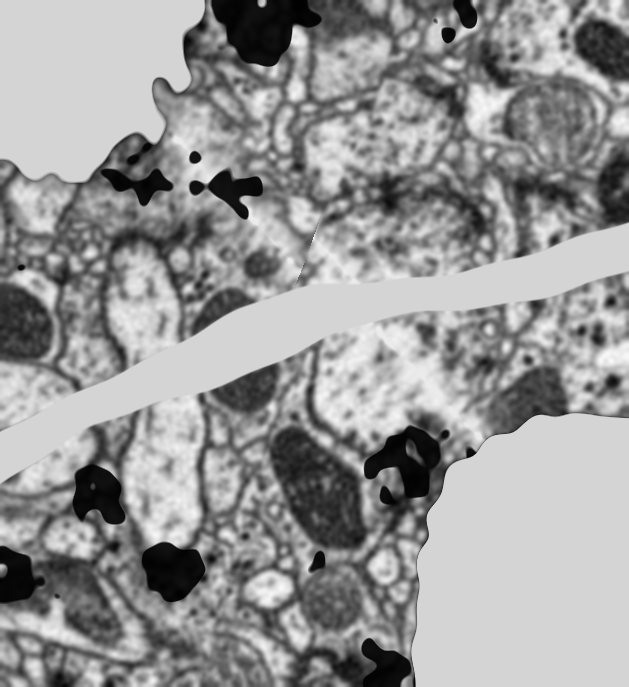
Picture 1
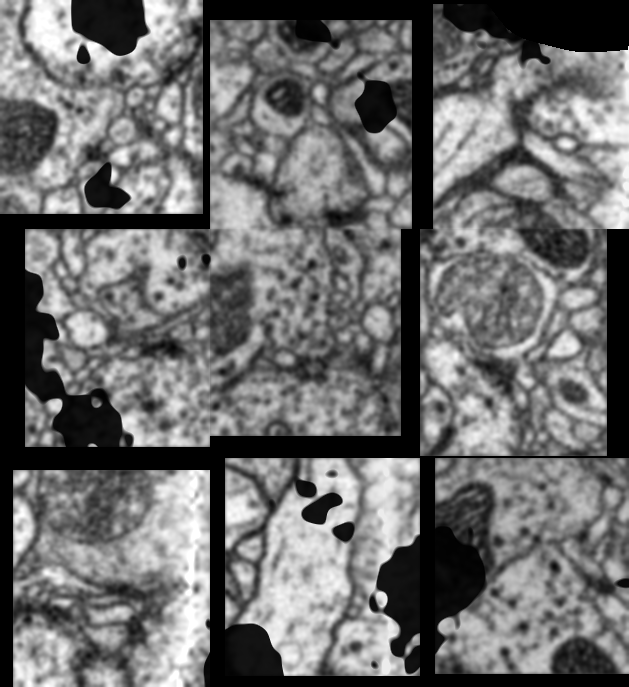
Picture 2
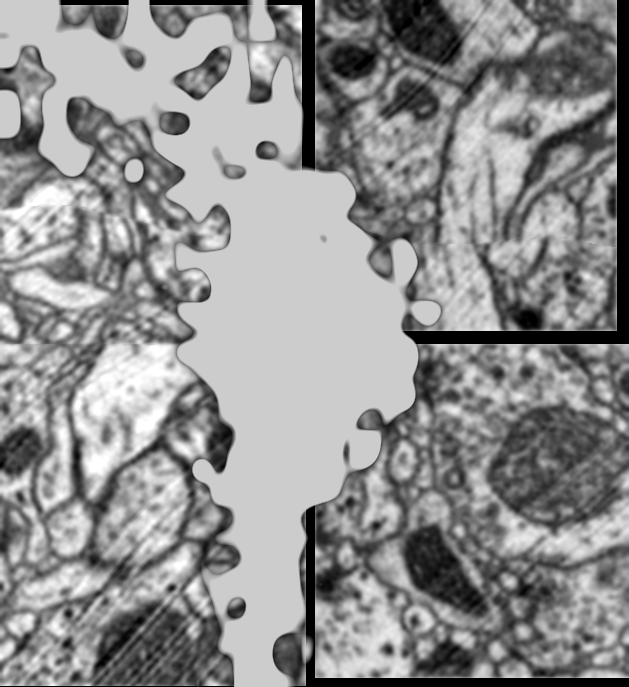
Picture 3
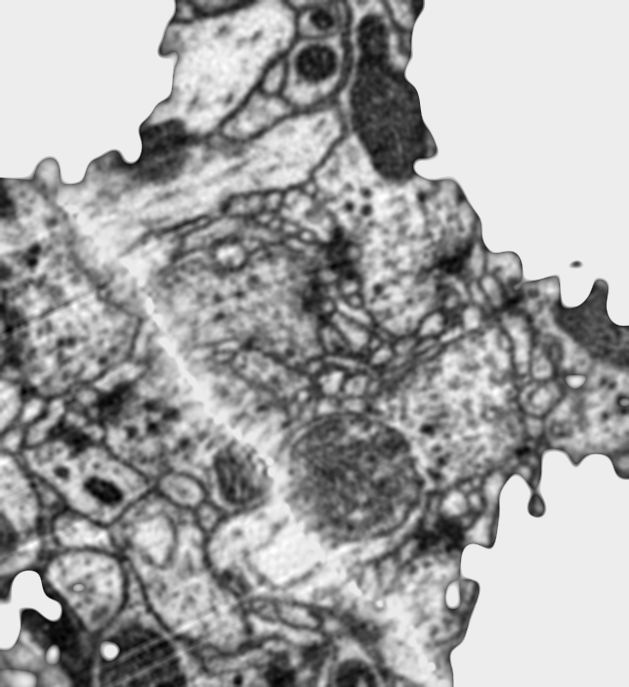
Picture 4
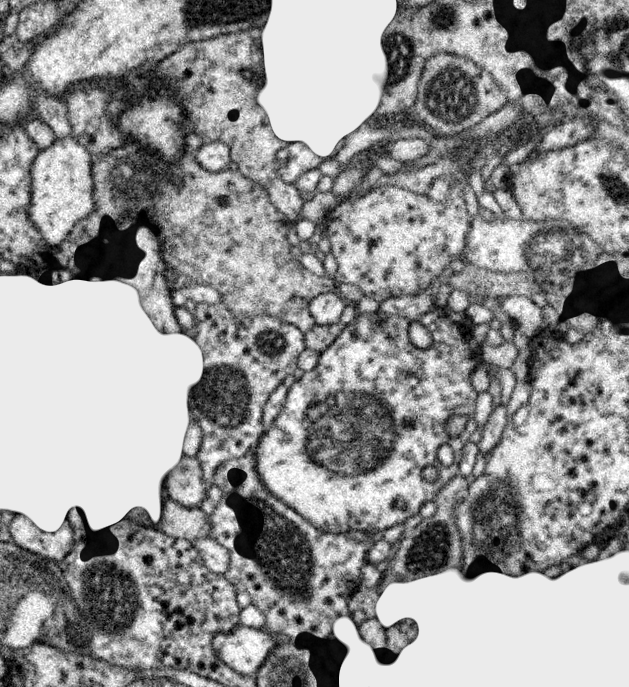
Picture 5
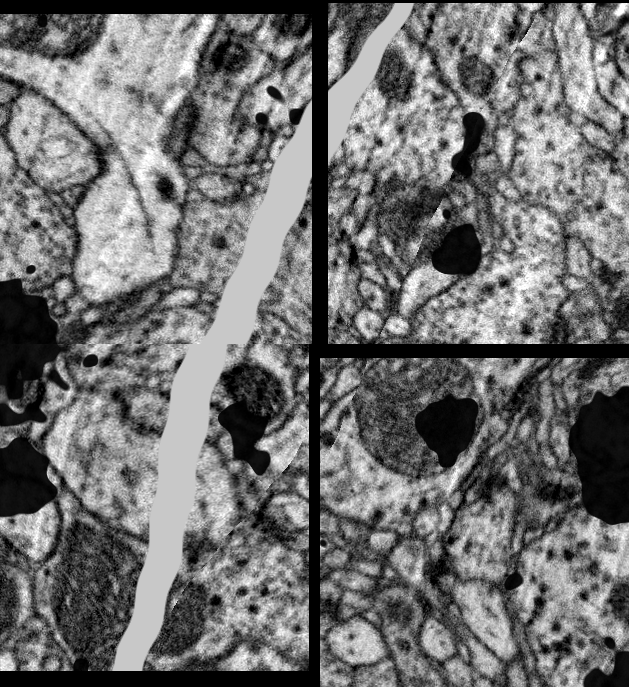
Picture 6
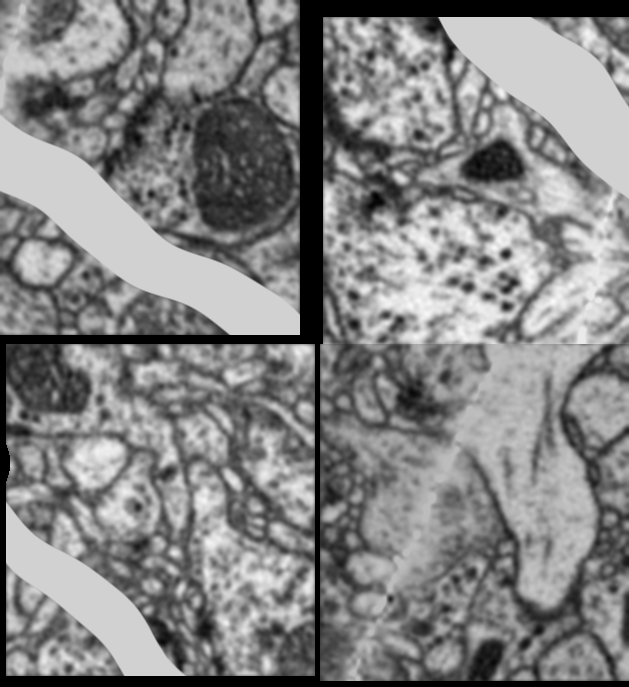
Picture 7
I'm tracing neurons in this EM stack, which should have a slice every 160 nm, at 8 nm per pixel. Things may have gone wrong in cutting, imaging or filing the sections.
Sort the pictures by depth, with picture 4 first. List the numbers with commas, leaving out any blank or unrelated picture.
4, 6, 7, 3, 5, 1, 2

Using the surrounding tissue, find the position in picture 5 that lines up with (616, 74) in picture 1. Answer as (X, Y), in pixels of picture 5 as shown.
(628, 214)

